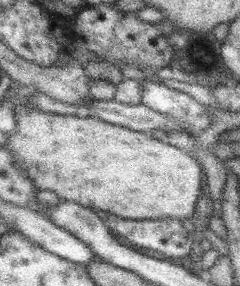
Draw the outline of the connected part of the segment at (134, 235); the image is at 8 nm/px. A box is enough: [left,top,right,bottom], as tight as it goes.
[107,215,194,258]

